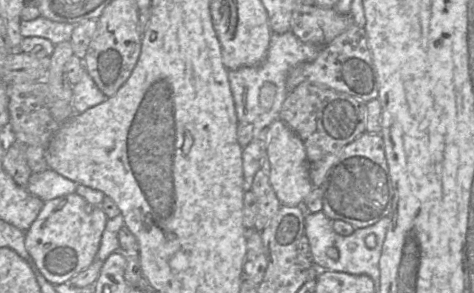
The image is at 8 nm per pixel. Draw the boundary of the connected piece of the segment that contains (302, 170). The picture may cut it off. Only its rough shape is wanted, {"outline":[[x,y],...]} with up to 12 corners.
{"outline":[[282,120],[271,123],[270,183],[298,206],[314,185],[306,148]]}

